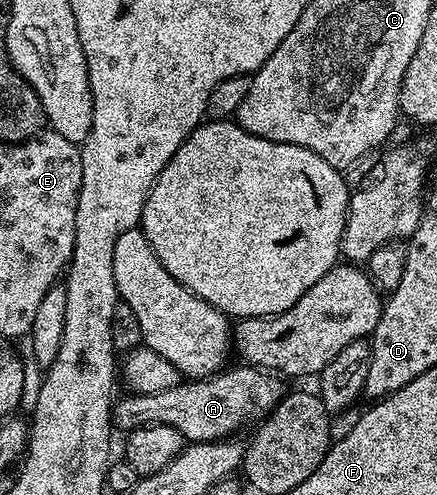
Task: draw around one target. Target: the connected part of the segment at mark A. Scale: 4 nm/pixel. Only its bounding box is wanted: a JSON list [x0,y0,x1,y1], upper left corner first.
[110,368,287,443]

